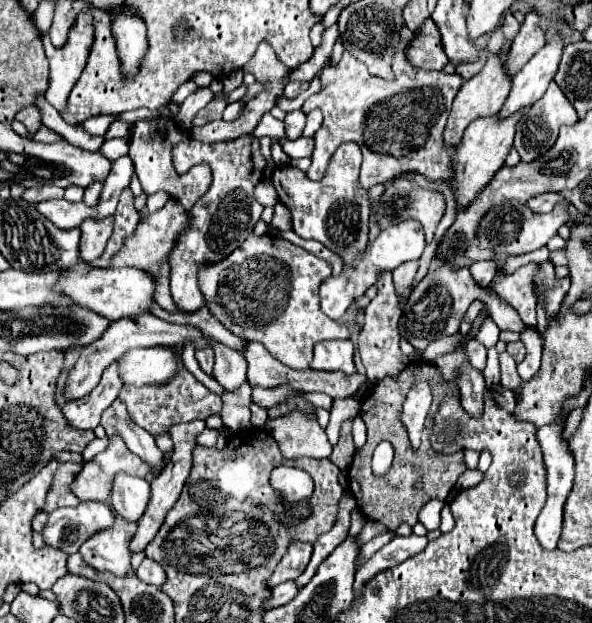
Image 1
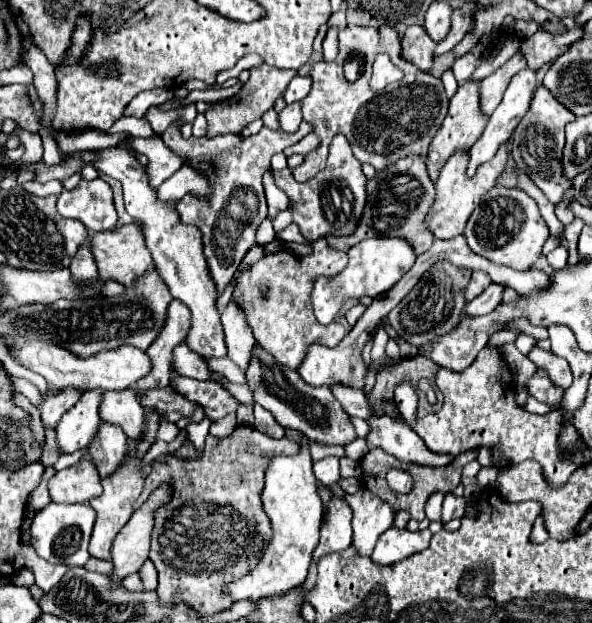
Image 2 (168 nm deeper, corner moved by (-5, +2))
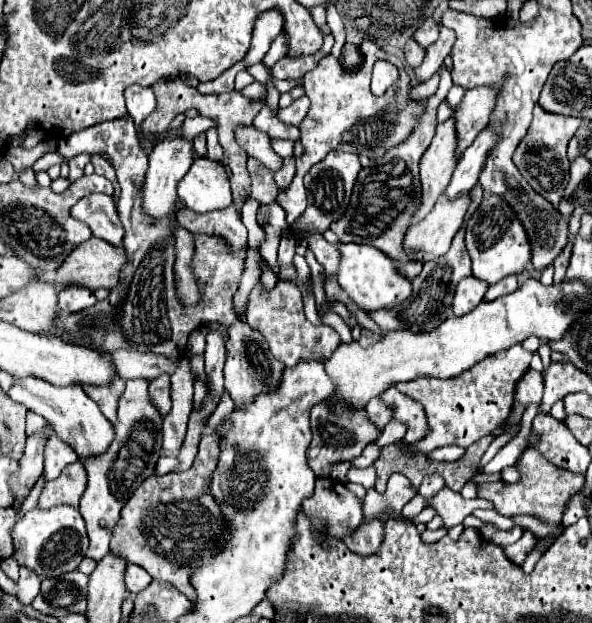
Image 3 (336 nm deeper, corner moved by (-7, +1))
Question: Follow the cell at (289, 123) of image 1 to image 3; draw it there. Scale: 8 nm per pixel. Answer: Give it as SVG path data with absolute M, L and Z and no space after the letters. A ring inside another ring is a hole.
M303 95L303 97L299 97L297 101L293 101L289 107L285 107L285 109L279 109L279 119L283 121L283 123L287 123L287 125L299 125L301 121L303 121L303 117L305 117L305 113L309 111L309 99Z

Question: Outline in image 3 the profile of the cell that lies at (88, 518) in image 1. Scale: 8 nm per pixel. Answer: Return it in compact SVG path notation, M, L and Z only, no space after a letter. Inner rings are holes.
M59 505L53 509L33 509L17 519L11 529L13 547L17 553L17 565L35 571L41 579L55 579L57 575L75 571L87 553L89 537L85 531L85 521L79 511L69 505Z

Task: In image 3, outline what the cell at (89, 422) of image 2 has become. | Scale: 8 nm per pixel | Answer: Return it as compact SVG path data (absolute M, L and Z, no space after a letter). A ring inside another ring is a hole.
M51 435L45 443L45 467L43 467L43 479L51 481L57 479L57 475L69 465L77 461L77 453L63 443L61 439L57 439L57 435Z

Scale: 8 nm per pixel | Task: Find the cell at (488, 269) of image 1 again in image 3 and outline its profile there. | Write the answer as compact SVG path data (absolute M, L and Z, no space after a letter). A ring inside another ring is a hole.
M475 277L461 279L461 283L455 289L455 297L453 297L453 315L461 317L473 311L473 307L477 307L477 303L483 301L487 287L489 285L485 281L479 281Z

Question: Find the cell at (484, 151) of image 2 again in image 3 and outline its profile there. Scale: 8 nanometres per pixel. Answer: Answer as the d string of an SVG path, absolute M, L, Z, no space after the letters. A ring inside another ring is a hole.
M487 127L477 135L475 143L461 155L461 159L457 161L457 167L451 175L451 181L445 189L445 195L449 199L467 195L471 191L471 187L477 183L479 171L487 159L487 151L493 147L493 143L497 143L497 135L495 135L495 131L491 131Z

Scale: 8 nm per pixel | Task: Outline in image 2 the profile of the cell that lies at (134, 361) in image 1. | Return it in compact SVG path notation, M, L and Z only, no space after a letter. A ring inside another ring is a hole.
M25 342L19 350L9 348L9 352L23 366L41 374L49 382L49 386L55 390L67 388L67 386L75 386L81 390L93 390L93 388L125 390L125 388L135 386L135 382L139 378L145 378L153 366L147 352L143 352L135 346L119 346L117 350L97 352L89 358L79 358L79 356L71 354L69 350L55 346L55 344L47 344L47 342Z

